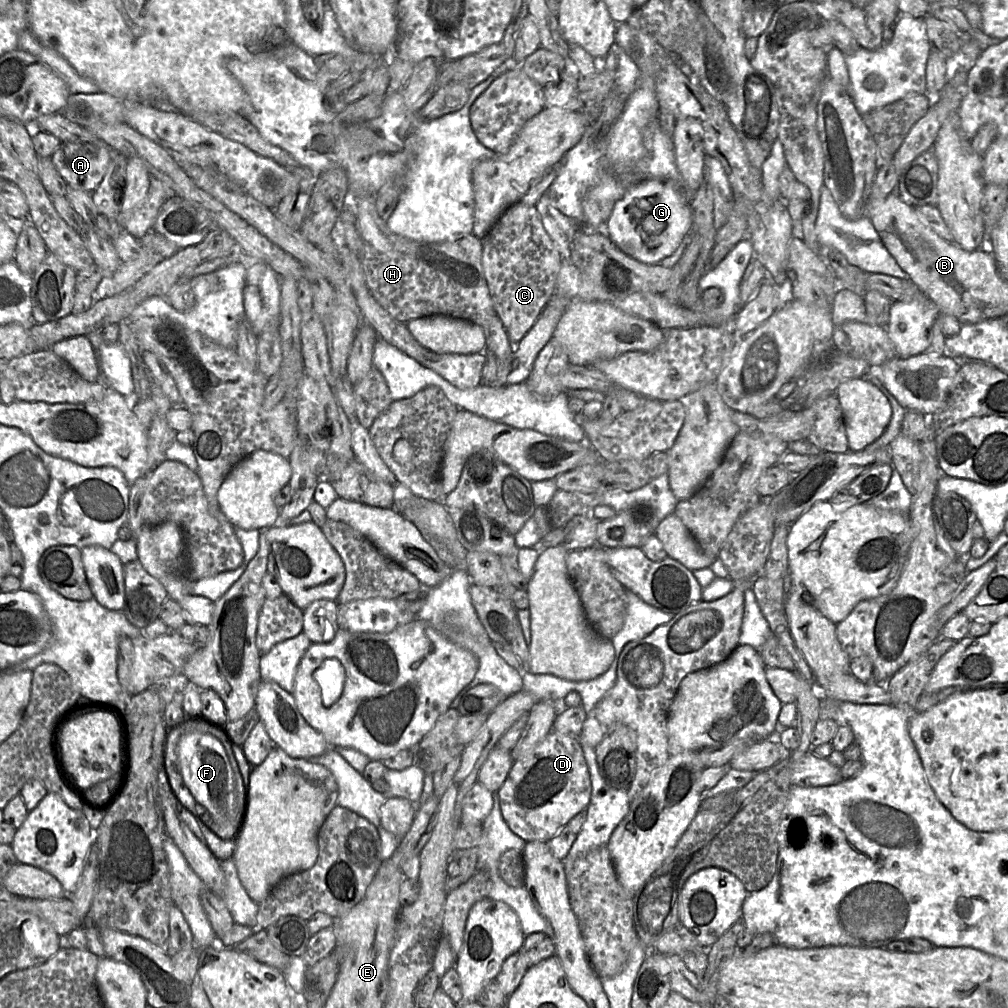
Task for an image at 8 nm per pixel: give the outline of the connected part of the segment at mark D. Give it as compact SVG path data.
M552 730L523 758L514 761L498 791L502 816L525 842L547 842L579 812L586 810L592 785L579 739Z

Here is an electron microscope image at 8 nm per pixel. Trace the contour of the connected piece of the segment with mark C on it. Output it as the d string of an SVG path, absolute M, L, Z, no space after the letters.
M511 205L482 237L482 266L507 337L517 346L532 327L555 289L562 257L546 233L536 206Z

